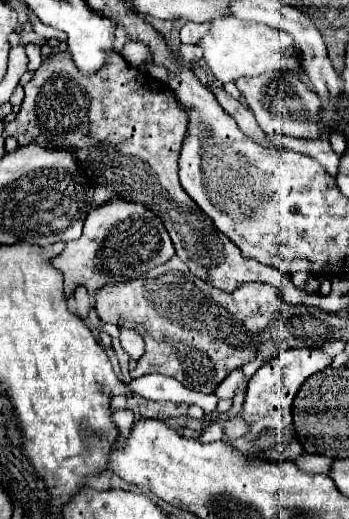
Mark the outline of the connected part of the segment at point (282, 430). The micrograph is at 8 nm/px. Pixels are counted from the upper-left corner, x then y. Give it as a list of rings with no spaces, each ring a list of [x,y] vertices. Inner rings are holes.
[[[291,348],[279,352],[275,358],[265,362],[257,374],[249,380],[247,386],[247,396],[243,404],[241,418],[249,422],[251,430],[247,436],[233,440],[233,448],[239,452],[245,452],[253,458],[261,460],[295,460],[297,456],[303,454],[301,444],[295,438],[293,430],[293,416],[291,416],[291,402],[295,394],[299,392],[299,386],[315,372],[325,370],[331,364],[333,356],[327,356],[321,348]],[[255,394],[261,394],[259,400],[255,400]]]

